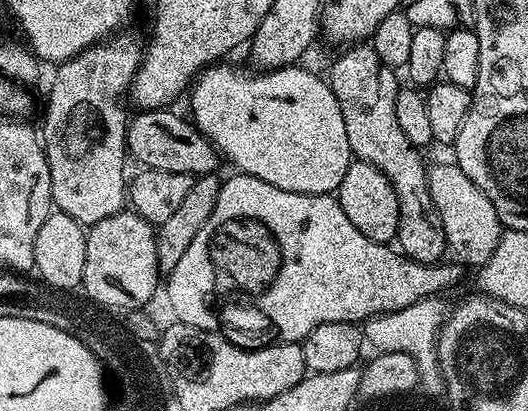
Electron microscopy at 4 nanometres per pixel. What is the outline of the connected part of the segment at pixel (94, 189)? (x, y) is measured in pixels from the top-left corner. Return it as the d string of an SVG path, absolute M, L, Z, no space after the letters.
M123 33L98 41L68 61L59 62L55 66L56 78L52 81L52 90L48 93L48 110L44 113L42 144L50 167L53 206L85 227L121 212L126 205L124 157L126 161L130 113L124 110L120 100L131 90L132 81L140 66L142 45L130 34Z

